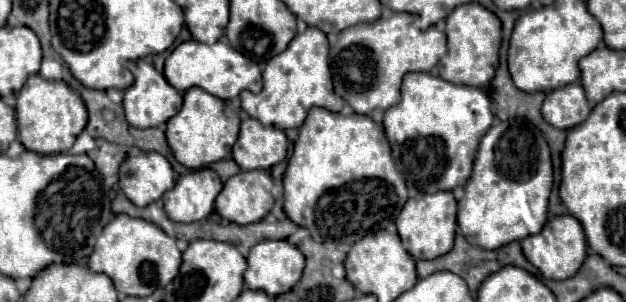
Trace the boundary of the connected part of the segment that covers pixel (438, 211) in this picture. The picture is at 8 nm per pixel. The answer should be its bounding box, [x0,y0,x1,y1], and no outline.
[395,192,457,260]

